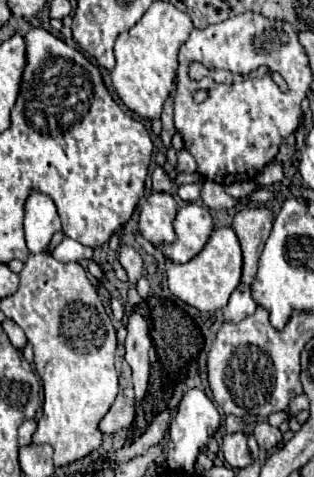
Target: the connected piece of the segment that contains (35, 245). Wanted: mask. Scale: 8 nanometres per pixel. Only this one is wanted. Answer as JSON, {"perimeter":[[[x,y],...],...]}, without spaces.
{"perimeter":[[[31,190],[25,200],[27,248],[35,254],[43,252],[49,246],[53,234],[59,230],[61,230],[61,222],[53,200],[39,190]]]}

